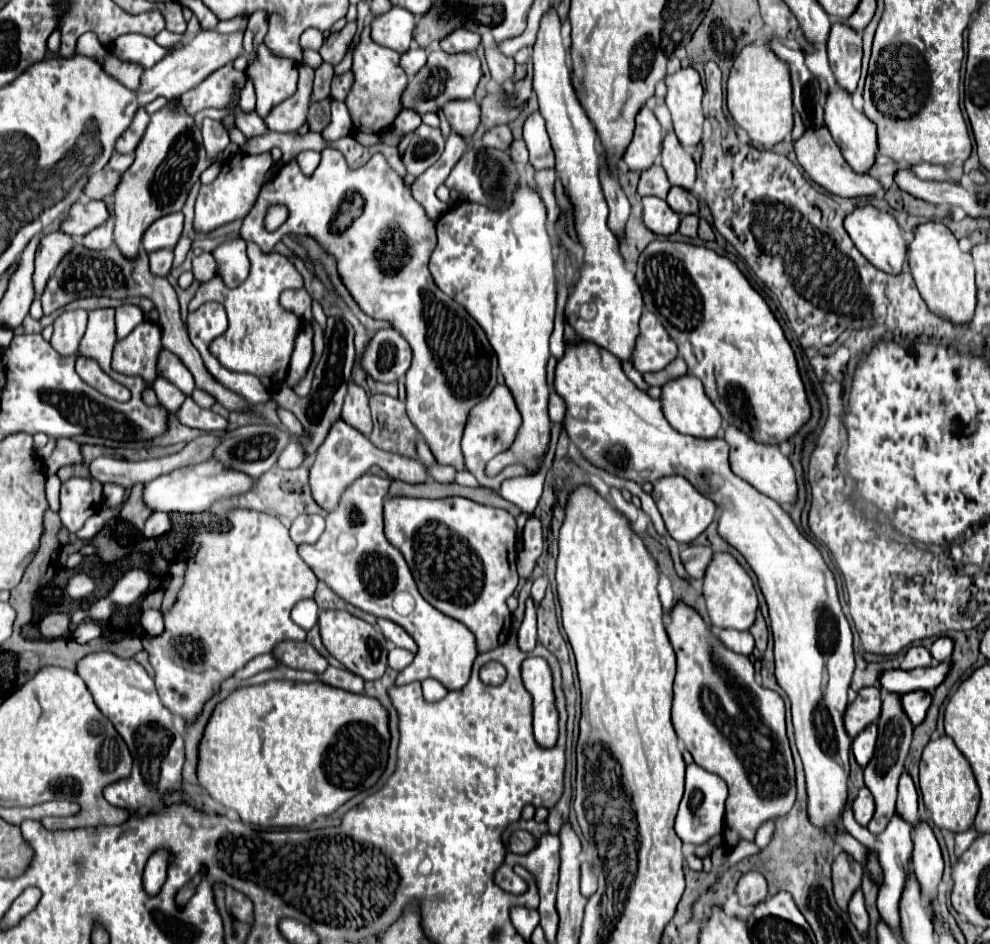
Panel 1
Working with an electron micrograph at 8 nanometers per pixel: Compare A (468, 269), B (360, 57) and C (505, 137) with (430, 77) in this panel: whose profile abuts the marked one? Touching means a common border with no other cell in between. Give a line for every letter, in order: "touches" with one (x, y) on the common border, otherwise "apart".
A: apart
B: touches (401, 93)
C: apart

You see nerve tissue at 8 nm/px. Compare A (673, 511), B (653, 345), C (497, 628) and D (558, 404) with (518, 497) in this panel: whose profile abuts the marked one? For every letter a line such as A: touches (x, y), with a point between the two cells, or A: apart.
A: apart
B: apart
C: touches (517, 529)
D: apart

